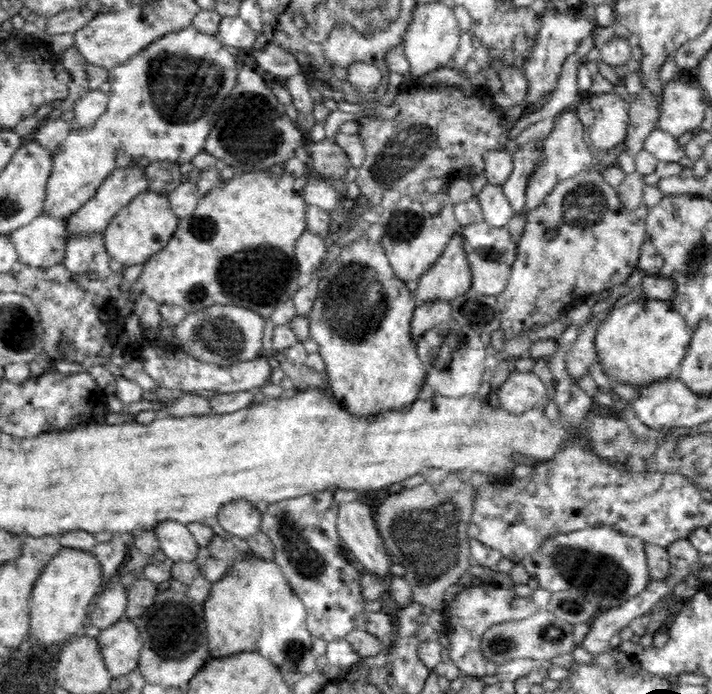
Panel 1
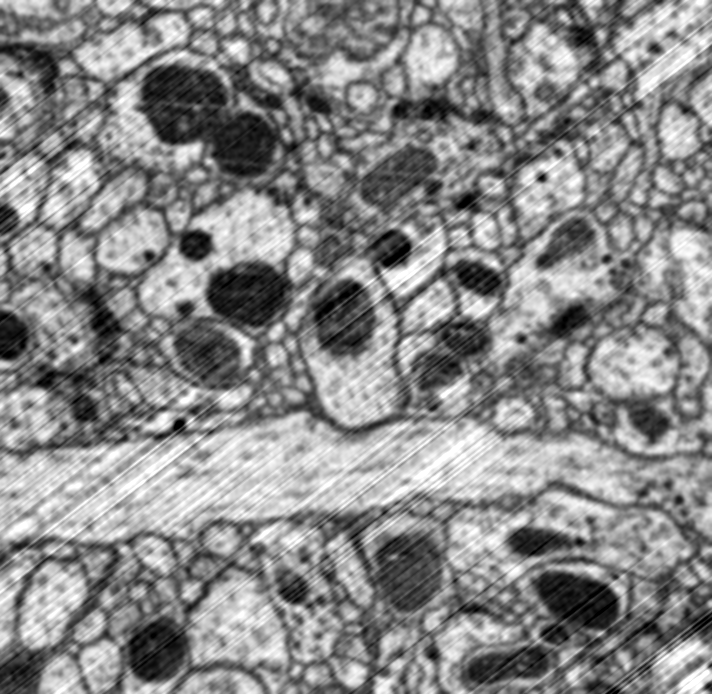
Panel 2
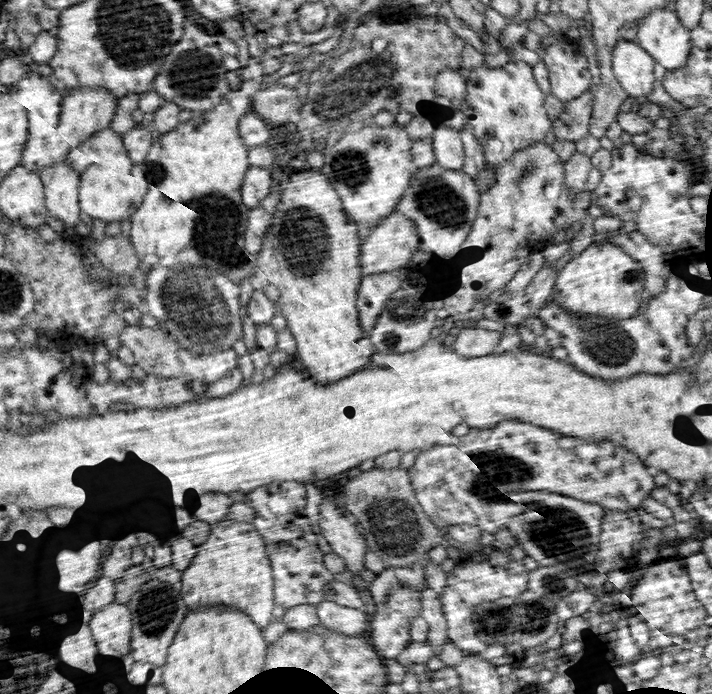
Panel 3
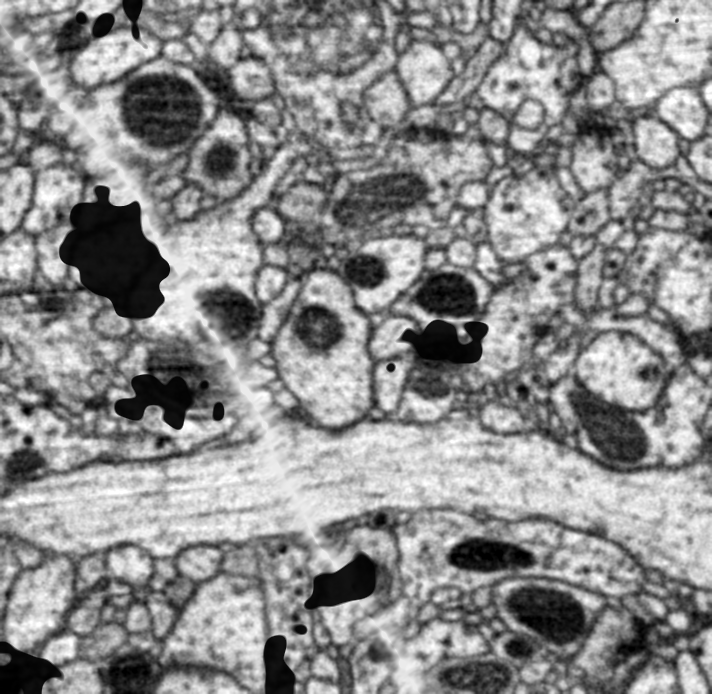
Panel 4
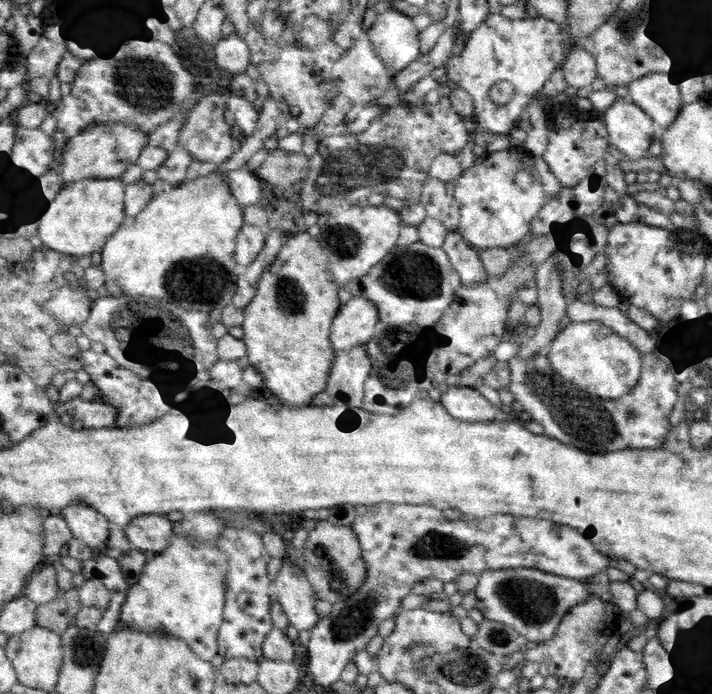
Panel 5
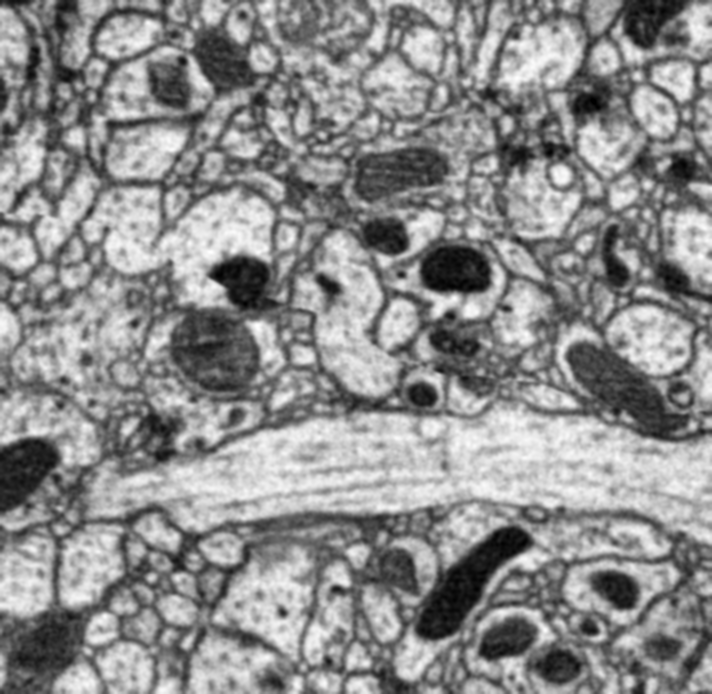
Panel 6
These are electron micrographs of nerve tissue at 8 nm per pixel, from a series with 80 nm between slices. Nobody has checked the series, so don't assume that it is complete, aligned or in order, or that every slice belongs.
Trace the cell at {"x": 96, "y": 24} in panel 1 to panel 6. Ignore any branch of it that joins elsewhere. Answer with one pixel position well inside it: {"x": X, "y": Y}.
{"x": 127, "y": 35}

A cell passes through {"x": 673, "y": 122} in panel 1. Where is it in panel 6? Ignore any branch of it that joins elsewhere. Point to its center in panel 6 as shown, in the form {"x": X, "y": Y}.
{"x": 656, "y": 114}

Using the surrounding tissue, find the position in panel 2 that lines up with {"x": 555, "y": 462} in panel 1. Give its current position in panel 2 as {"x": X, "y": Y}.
{"x": 540, "y": 489}

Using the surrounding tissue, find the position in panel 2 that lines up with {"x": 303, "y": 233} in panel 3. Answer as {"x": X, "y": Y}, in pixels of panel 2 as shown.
{"x": 344, "y": 305}

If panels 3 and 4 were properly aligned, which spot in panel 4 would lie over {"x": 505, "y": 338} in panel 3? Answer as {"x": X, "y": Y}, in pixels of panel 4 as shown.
{"x": 522, "y": 420}

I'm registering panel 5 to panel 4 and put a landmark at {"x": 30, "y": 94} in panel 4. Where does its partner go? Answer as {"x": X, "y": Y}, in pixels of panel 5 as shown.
{"x": 6, "y": 54}

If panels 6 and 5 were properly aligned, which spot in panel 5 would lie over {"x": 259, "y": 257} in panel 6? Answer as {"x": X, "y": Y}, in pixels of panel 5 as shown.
{"x": 222, "y": 257}

